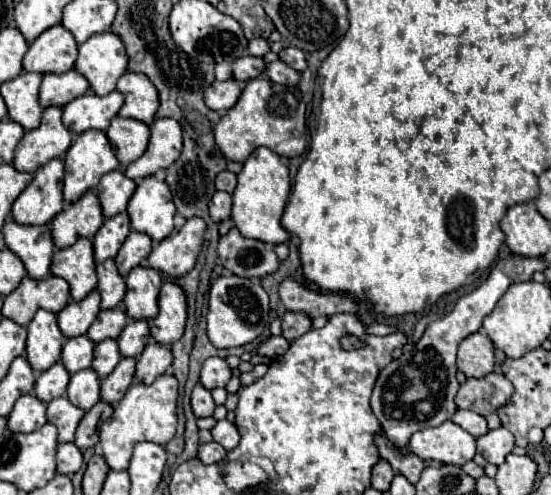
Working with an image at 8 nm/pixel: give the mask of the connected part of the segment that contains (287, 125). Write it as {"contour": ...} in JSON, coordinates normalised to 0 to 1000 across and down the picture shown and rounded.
{"contour":[[[474,154],[445,170],[430,210],[397,242],[387,267],[405,315],[434,331],[441,331],[470,295],[485,295],[506,315],[535,319],[546,315],[557,299],[554,206],[546,202],[546,186],[539,178],[495,170],[488,158]]]}

